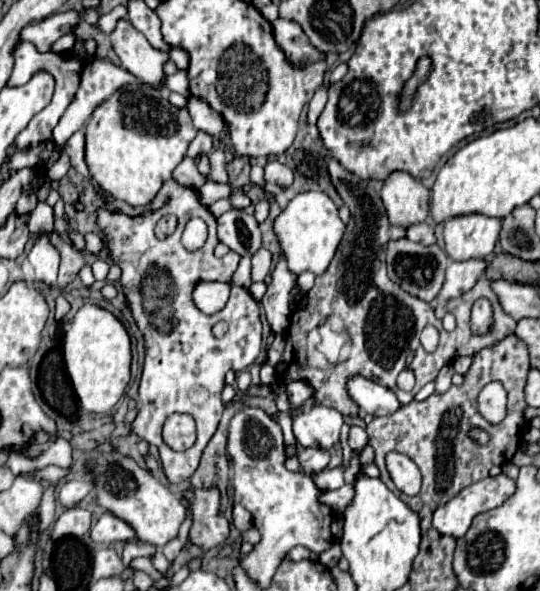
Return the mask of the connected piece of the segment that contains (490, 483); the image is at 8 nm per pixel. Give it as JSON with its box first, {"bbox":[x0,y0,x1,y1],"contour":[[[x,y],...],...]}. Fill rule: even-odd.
{"bbox":[434,473,516,537],"contour":[[[500,473],[498,477],[486,477],[466,489],[462,489],[452,501],[438,507],[434,513],[434,527],[452,537],[462,537],[470,529],[476,515],[500,507],[516,491],[516,481]]]}

